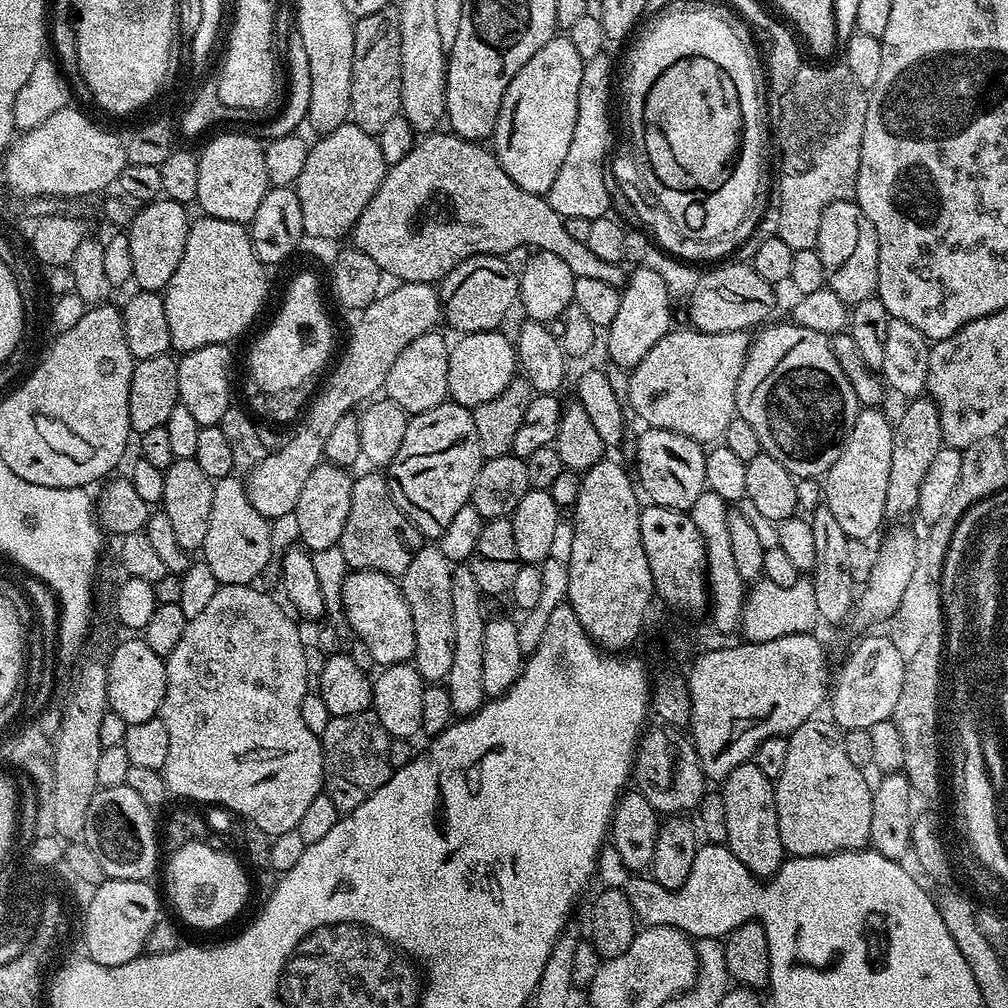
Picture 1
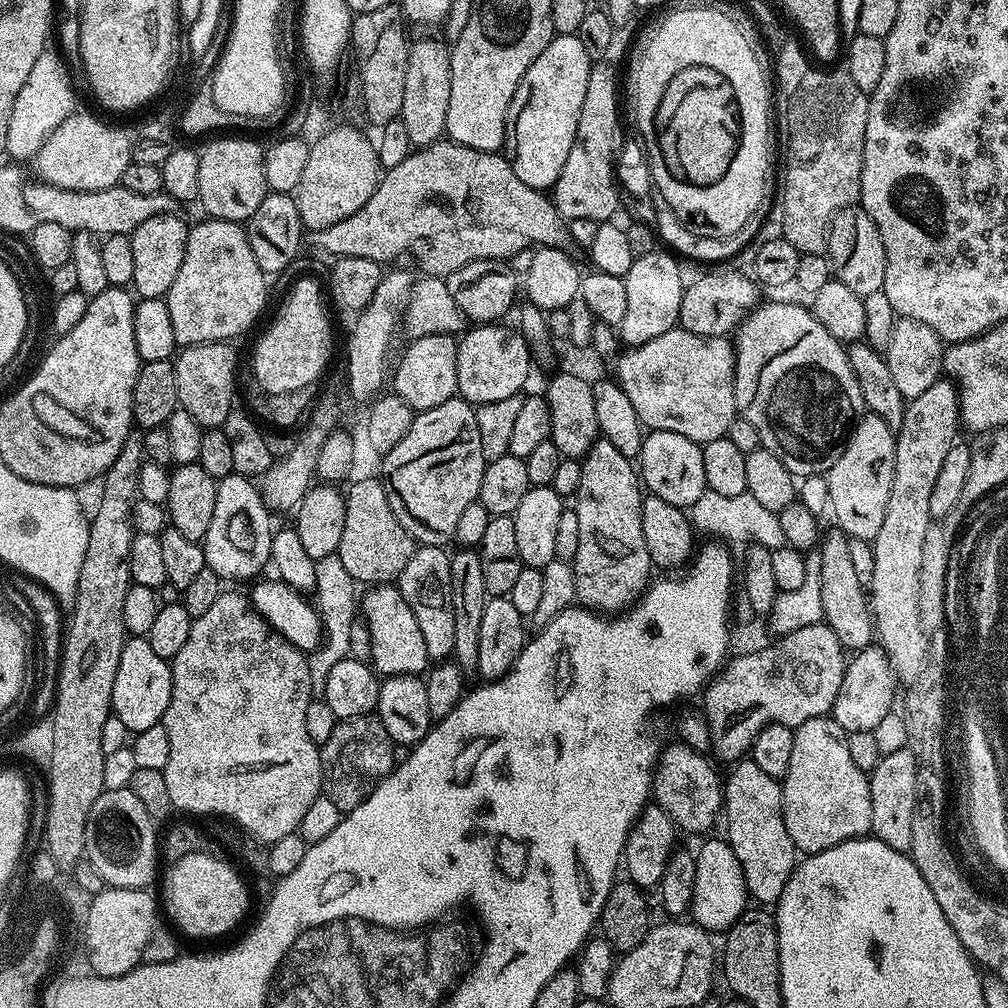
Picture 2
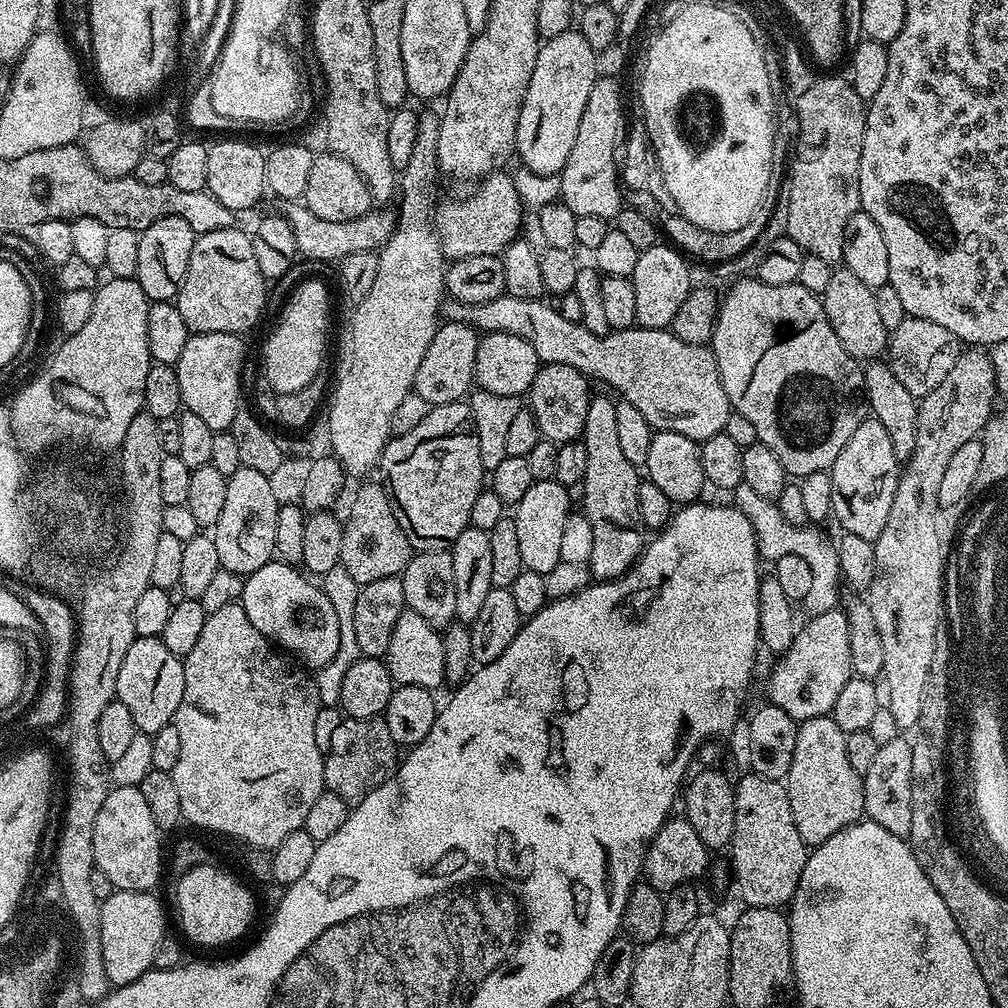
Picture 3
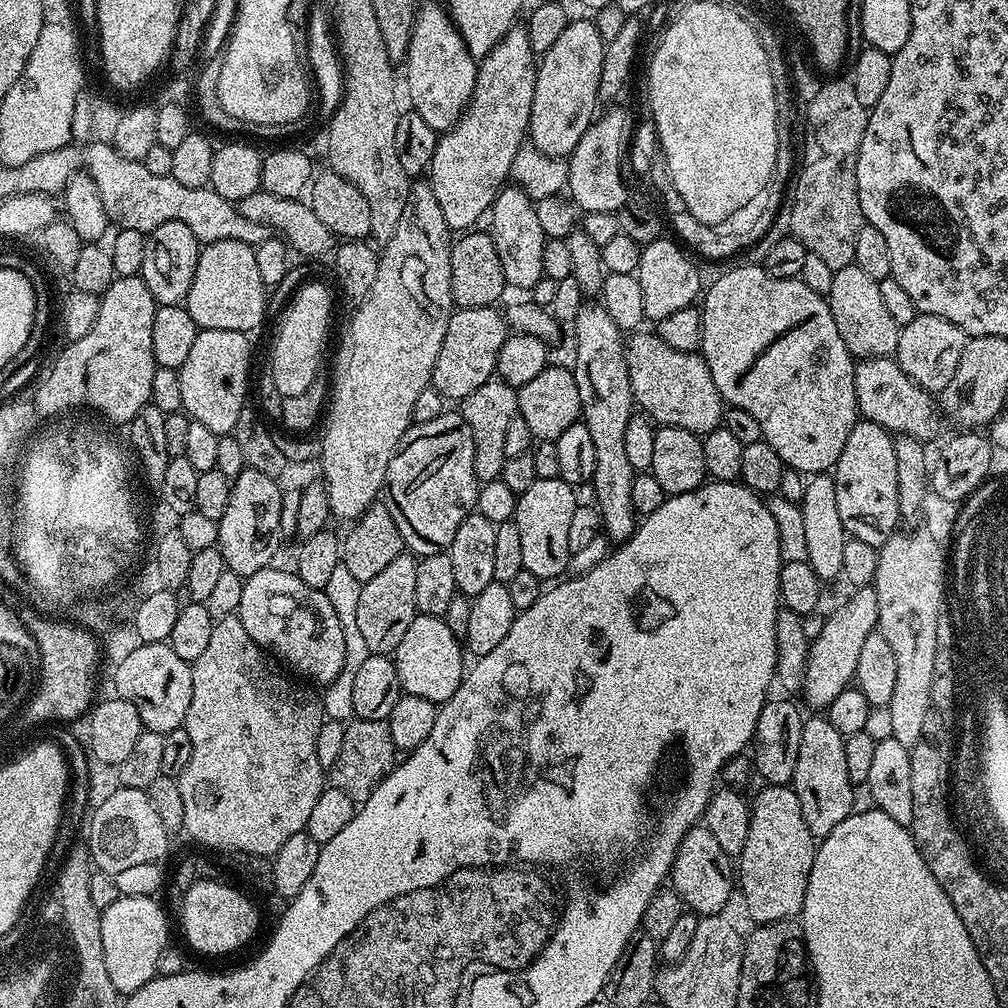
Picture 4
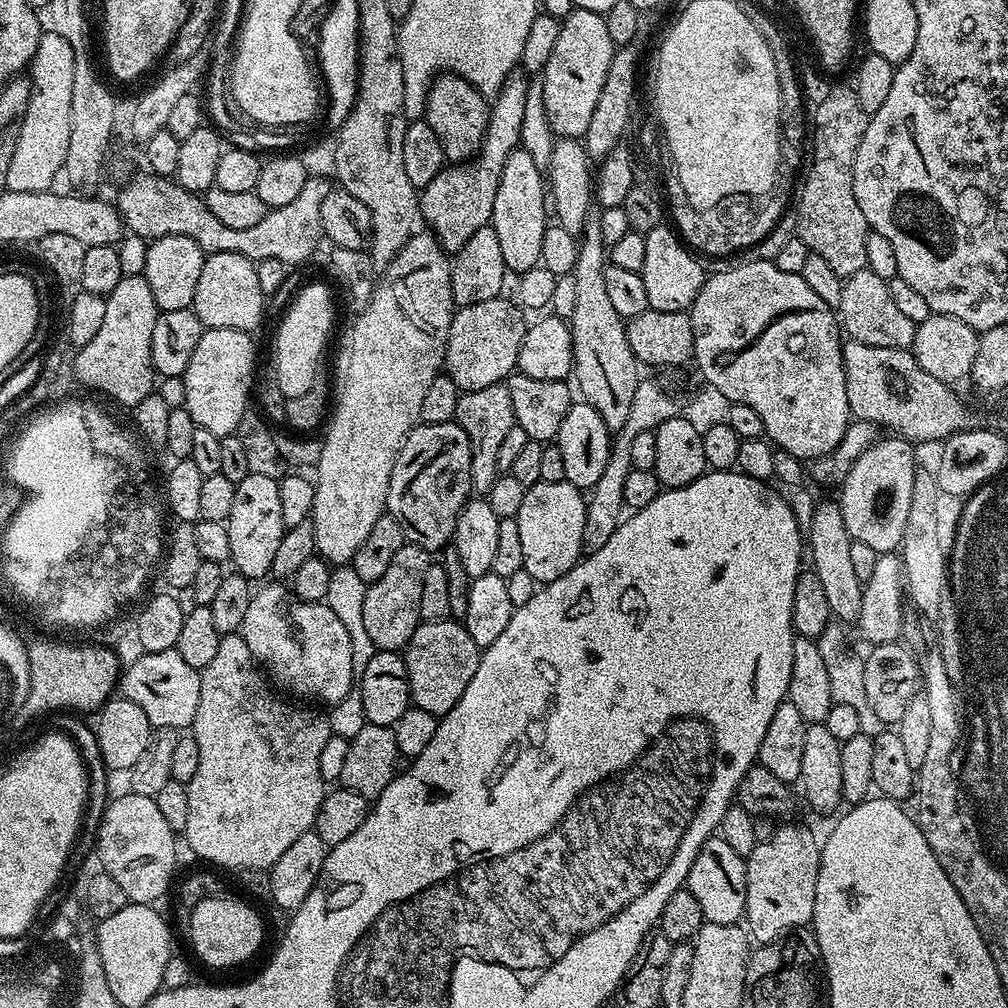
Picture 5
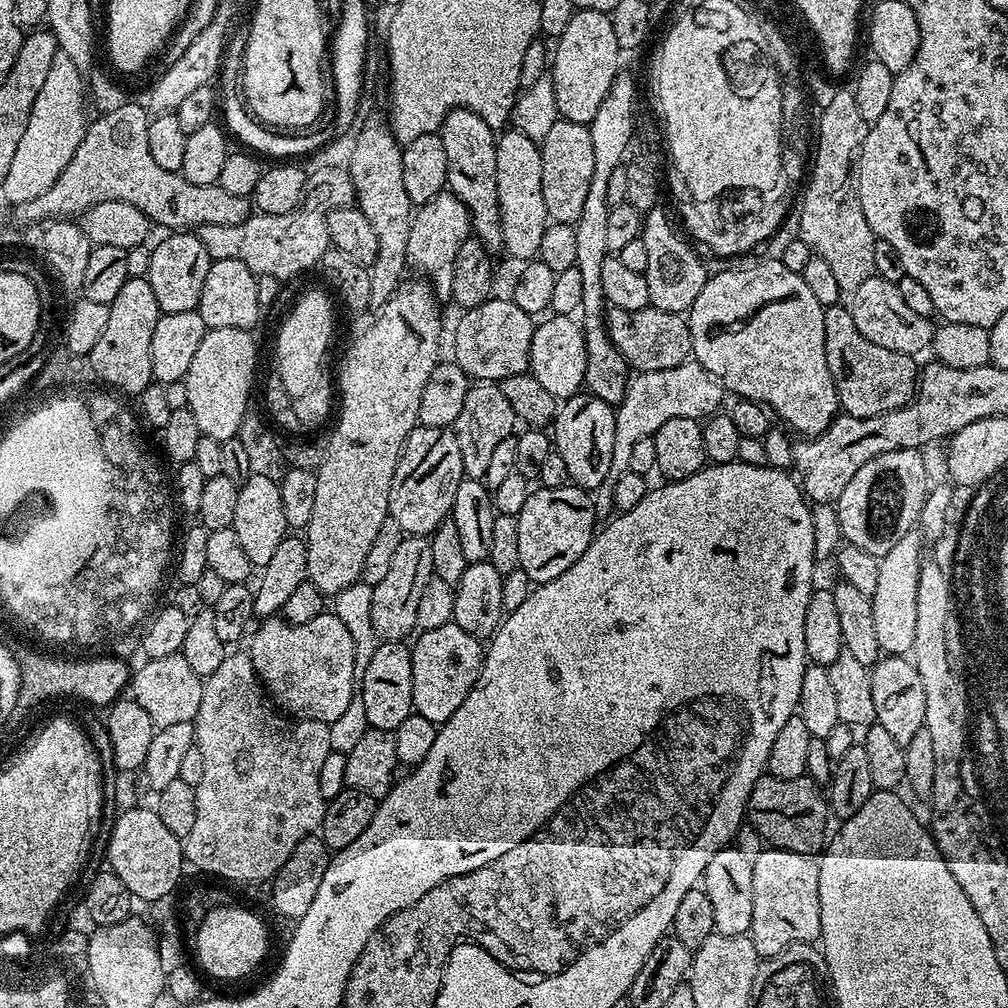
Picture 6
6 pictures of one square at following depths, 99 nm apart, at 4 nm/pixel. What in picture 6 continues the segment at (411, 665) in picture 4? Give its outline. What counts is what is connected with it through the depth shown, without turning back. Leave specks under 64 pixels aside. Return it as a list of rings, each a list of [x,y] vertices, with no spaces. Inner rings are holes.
[[[454,623],[420,632],[418,638],[420,644],[411,645],[414,670],[412,707],[418,710],[419,715],[428,716],[430,722],[439,726],[452,717],[462,702],[466,702],[466,694],[475,686],[480,674],[485,649],[476,637],[468,636],[466,630]]]

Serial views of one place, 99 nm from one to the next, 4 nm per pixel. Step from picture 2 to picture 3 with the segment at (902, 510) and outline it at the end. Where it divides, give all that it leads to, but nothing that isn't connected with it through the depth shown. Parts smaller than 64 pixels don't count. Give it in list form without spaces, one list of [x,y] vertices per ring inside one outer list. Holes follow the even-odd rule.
[[[976,346],[961,351],[946,379],[919,401],[914,454],[910,454],[903,465],[886,526],[874,541],[876,569],[874,582],[870,582],[866,593],[866,602],[882,638],[882,681],[888,691],[886,706],[896,713],[900,730],[916,728],[910,718],[918,713],[916,702],[923,687],[928,660],[931,659],[932,637],[942,632],[940,611],[944,612],[946,608],[946,558],[940,549],[943,548],[942,542],[934,531],[934,516],[940,507],[938,489],[950,457],[964,443],[979,437],[997,404],[991,355]]]

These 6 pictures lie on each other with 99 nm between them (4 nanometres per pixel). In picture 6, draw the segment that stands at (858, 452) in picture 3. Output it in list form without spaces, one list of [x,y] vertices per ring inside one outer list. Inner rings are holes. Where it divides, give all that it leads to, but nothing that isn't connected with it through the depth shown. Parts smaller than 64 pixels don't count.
[[[907,448],[894,450],[886,454],[878,454],[878,458],[870,458],[854,478],[842,490],[842,498],[838,498],[834,505],[836,520],[840,523],[840,532],[847,543],[858,546],[877,558],[885,556],[899,540],[906,538],[906,534],[917,527],[920,511],[930,491],[928,484],[928,464],[924,461],[923,451]]]

